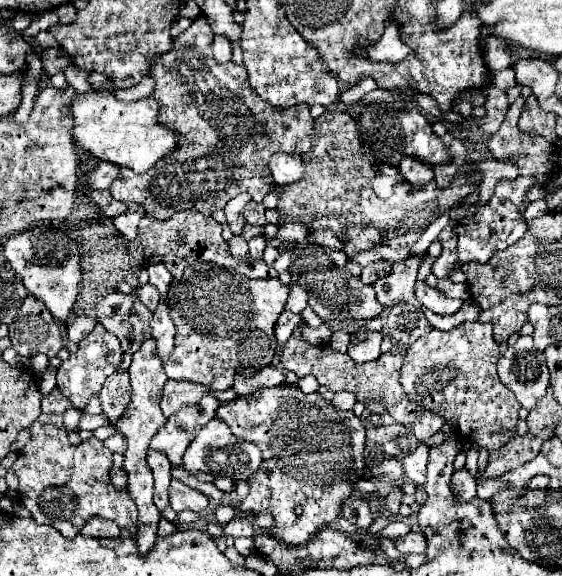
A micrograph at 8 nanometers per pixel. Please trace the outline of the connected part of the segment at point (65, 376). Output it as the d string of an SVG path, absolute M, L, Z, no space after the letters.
M96 324L96 328L90 332L90 336L80 340L78 352L72 354L68 360L64 360L60 364L58 374L56 374L58 388L72 402L72 408L84 410L90 396L94 396L102 388L104 380L120 366L122 358L124 358L124 352L122 352L122 348L118 344L118 338L114 334L110 334L110 332L106 332L102 328L102 324Z

